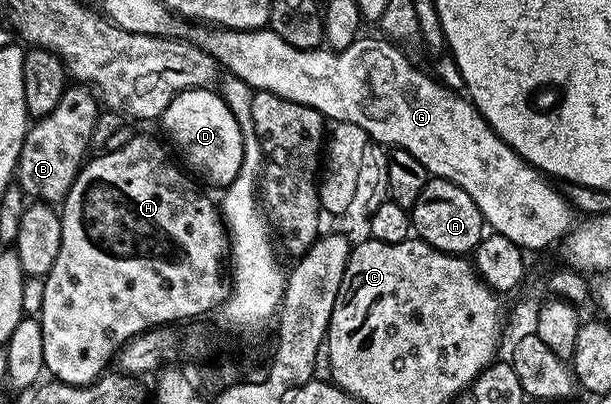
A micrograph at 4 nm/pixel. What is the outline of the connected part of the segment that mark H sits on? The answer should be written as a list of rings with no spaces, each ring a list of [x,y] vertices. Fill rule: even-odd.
[[[137,136],[134,140],[126,142],[122,148],[114,152],[102,151],[97,157],[86,159],[77,172],[71,190],[65,195],[60,205],[59,213],[62,224],[62,241],[59,242],[58,257],[54,265],[43,279],[43,304],[39,321],[43,334],[43,362],[44,371],[54,380],[61,380],[64,384],[74,384],[80,388],[93,384],[114,363],[117,352],[129,340],[150,328],[161,325],[172,325],[174,322],[185,322],[188,316],[201,316],[213,307],[224,305],[230,291],[227,283],[227,257],[231,252],[229,234],[225,221],[219,211],[215,200],[204,196],[175,165],[169,161],[169,156],[153,140],[145,136]]]

